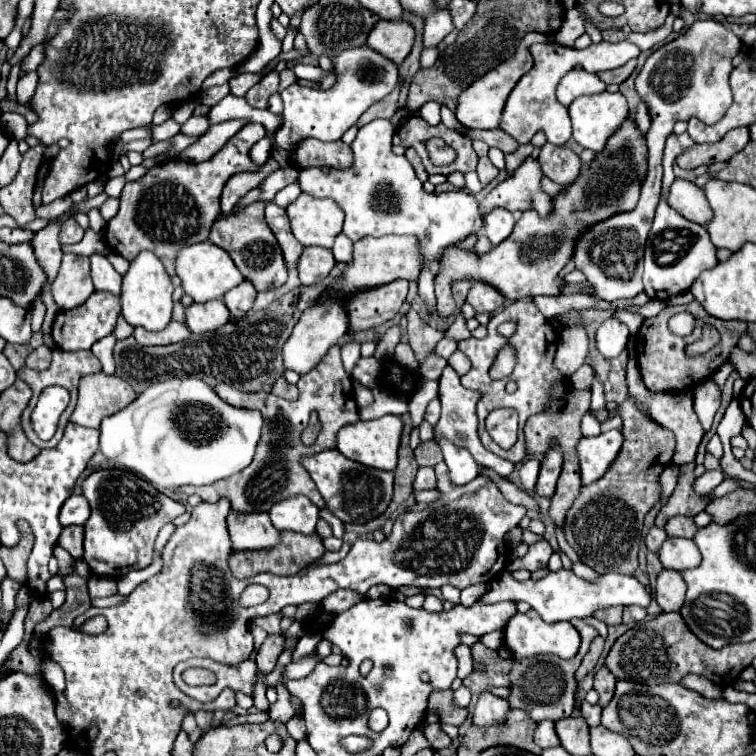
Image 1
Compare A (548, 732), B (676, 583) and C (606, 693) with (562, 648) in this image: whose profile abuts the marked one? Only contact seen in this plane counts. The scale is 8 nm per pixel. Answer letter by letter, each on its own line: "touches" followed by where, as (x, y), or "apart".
A: apart
B: apart
C: apart

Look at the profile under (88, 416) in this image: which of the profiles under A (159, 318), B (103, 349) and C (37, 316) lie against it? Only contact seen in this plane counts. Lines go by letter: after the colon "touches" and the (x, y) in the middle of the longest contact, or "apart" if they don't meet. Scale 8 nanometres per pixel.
A: apart
B: touches (106, 373)
C: apart

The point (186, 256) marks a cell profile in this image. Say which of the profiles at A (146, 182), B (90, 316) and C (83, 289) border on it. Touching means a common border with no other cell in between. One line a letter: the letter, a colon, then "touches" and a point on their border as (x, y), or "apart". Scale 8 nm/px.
A: touches (182, 249)
B: apart
C: apart

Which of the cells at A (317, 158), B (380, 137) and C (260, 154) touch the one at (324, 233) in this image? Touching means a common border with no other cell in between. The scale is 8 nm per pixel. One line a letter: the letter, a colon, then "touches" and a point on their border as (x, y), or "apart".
A: apart
B: touches (332, 200)
C: apart

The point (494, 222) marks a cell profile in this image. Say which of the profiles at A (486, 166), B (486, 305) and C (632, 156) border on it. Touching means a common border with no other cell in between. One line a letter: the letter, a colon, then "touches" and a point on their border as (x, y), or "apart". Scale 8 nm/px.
A: apart
B: apart
C: touches (507, 236)

